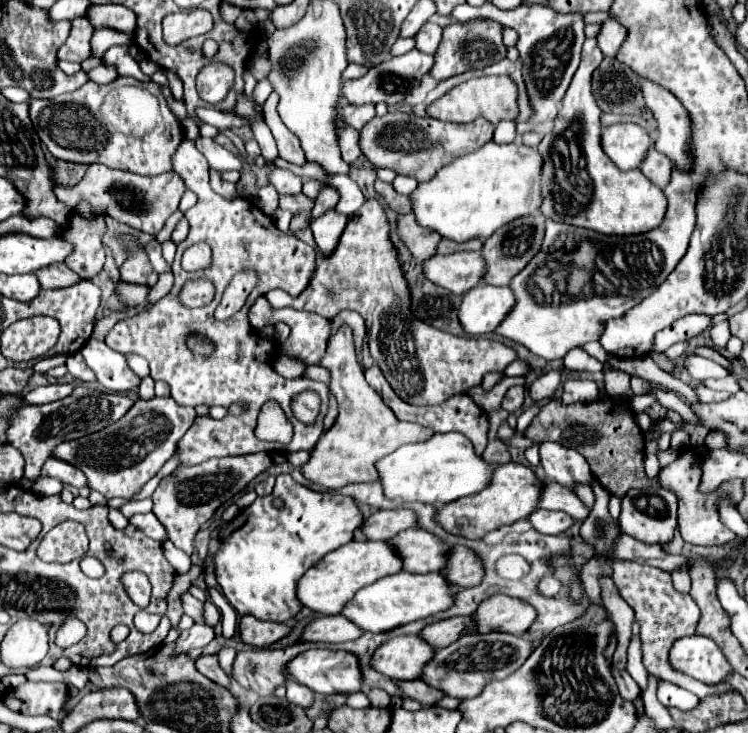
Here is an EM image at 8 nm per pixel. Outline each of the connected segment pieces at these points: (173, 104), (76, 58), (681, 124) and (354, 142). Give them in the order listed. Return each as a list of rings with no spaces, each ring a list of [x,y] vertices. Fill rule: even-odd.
[[[161,87],[161,91],[168,103],[168,106],[172,113],[179,119],[184,120],[187,117],[187,110],[183,100],[176,100],[168,87]]]
[[[78,17],[72,21],[72,31],[66,43],[58,49],[58,59],[82,63],[92,55],[90,51],[90,39],[92,39],[92,27],[86,17]]]
[[[642,79],[642,95],[646,107],[652,111],[654,119],[658,121],[658,139],[656,149],[670,157],[680,167],[690,165],[690,157],[686,155],[686,145],[690,143],[690,119],[678,99],[658,87],[658,83],[650,83],[650,79]]]
[[[338,113],[338,135],[340,135],[340,151],[342,151],[342,159],[346,163],[354,163],[360,157],[360,149],[358,149],[358,135],[360,131],[356,129],[342,129],[342,119]]]

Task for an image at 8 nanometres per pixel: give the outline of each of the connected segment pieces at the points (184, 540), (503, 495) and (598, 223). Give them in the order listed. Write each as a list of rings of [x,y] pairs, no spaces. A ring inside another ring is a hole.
[[[254,453],[244,457],[224,457],[224,459],[210,459],[200,465],[192,467],[178,467],[170,477],[164,477],[152,497],[154,501],[154,515],[166,527],[170,541],[174,547],[192,555],[194,537],[198,529],[214,515],[214,511],[238,495],[254,477],[266,471],[272,465],[268,453]]]
[[[514,461],[506,465],[498,465],[492,473],[490,483],[480,493],[462,497],[458,501],[452,501],[440,507],[438,525],[452,535],[460,535],[466,539],[480,539],[488,531],[494,531],[502,525],[512,525],[518,519],[526,519],[538,507],[540,489],[542,489],[542,483],[536,477],[536,473],[532,473],[530,469]]]
[[[586,39],[584,41],[584,47],[582,47],[582,61],[580,61],[580,67],[562,99],[562,107],[560,107],[560,113],[558,113],[558,119],[554,121],[554,129],[540,141],[538,145],[538,151],[542,155],[542,207],[540,207],[540,213],[548,219],[554,219],[554,221],[560,221],[560,223],[568,223],[568,225],[576,225],[576,227],[584,227],[584,229],[592,229],[592,231],[598,231],[598,233],[604,233],[604,235],[636,235],[636,233],[646,233],[654,227],[658,227],[664,219],[664,213],[666,213],[666,197],[662,193],[660,187],[656,187],[650,179],[646,179],[642,175],[642,171],[638,169],[632,169],[632,171],[620,171],[610,159],[606,159],[606,153],[602,157],[602,147],[600,147],[600,109],[592,97],[592,91],[590,91],[590,79],[592,79],[592,73],[594,69],[600,65],[602,61],[602,53],[596,45],[596,39]]]

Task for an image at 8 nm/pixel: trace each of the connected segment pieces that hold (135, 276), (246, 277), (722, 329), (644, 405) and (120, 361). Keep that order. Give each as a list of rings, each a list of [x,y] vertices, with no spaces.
[[[132,249],[126,263],[120,267],[120,279],[124,283],[138,283],[146,287],[154,287],[158,281],[158,273],[152,269],[148,257],[142,249]]]
[[[252,271],[238,273],[238,275],[230,281],[230,285],[226,287],[224,297],[222,297],[222,301],[220,301],[220,305],[218,305],[216,313],[214,313],[214,319],[226,321],[228,317],[232,317],[232,315],[244,305],[246,297],[248,297],[248,293],[250,293],[250,285],[248,285],[248,283],[252,283],[252,287],[256,285],[256,275],[254,275]]]
[[[728,321],[716,323],[716,325],[712,327],[710,335],[712,335],[712,339],[714,339],[714,347],[716,347],[716,349],[718,349],[718,347],[724,347],[724,345],[728,343],[728,339],[730,339],[730,323],[728,323]]]
[[[635,395],[630,406],[635,413],[642,413],[655,402],[657,402],[656,398],[651,395]]]
[[[88,339],[82,349],[80,349],[86,365],[94,371],[96,381],[116,393],[126,393],[132,391],[134,387],[140,385],[140,377],[126,365],[126,359],[110,349],[104,341],[98,339]]]

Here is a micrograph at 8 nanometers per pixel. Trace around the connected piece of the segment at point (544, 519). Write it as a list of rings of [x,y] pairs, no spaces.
[[[546,509],[534,511],[534,515],[530,515],[528,521],[532,523],[532,527],[538,533],[548,533],[548,535],[564,533],[572,525],[572,517],[570,515],[566,515],[562,511],[546,511]]]

